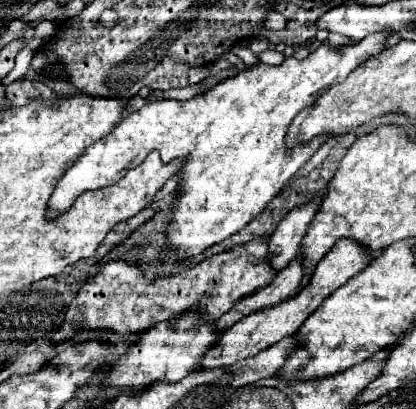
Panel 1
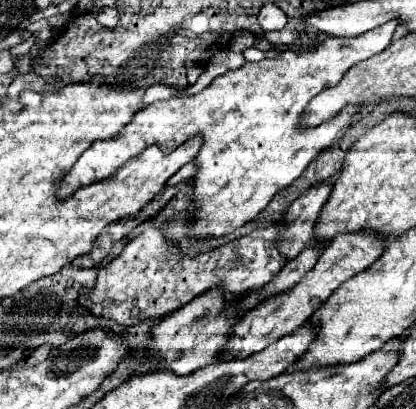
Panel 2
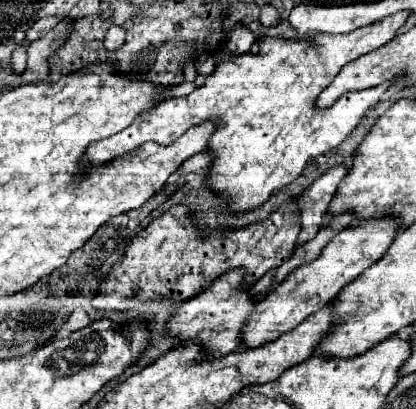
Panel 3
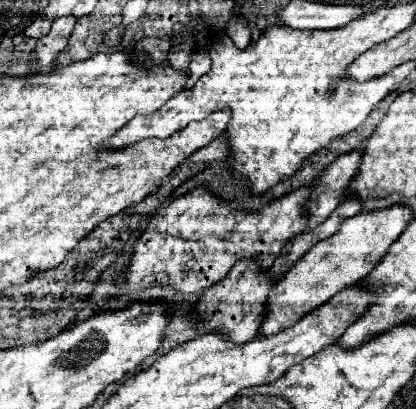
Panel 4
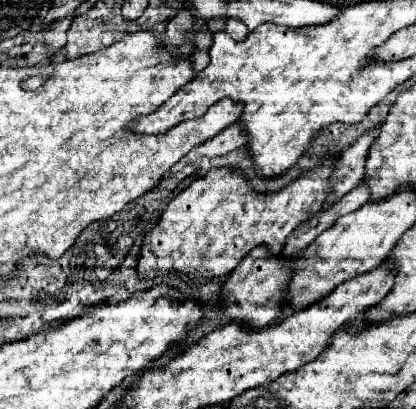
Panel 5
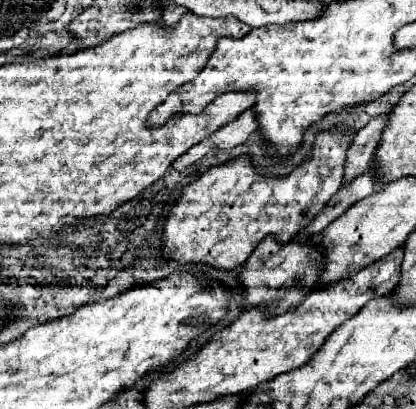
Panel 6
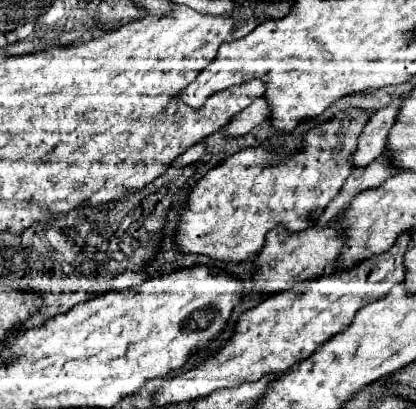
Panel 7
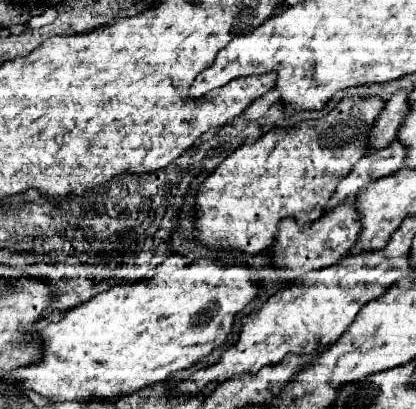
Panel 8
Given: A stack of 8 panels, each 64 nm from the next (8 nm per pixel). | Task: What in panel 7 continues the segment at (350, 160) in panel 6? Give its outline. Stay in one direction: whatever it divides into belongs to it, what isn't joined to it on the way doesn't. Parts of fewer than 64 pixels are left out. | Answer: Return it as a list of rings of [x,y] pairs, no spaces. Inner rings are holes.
[[[390,104],[370,116],[368,124],[364,126],[362,134],[358,136],[358,146],[350,156],[354,168],[364,168],[370,162],[374,162],[378,156],[384,154],[388,130],[392,128],[392,124],[396,120],[398,108],[400,108],[398,104]]]

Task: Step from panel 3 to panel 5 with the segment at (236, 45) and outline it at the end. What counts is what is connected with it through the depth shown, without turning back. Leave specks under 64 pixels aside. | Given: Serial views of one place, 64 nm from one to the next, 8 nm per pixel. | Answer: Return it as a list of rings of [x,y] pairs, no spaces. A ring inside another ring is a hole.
[[[228,20],[226,22],[226,32],[236,40],[236,42],[242,42],[246,36],[248,36],[248,28],[246,24],[234,24],[236,20]]]

